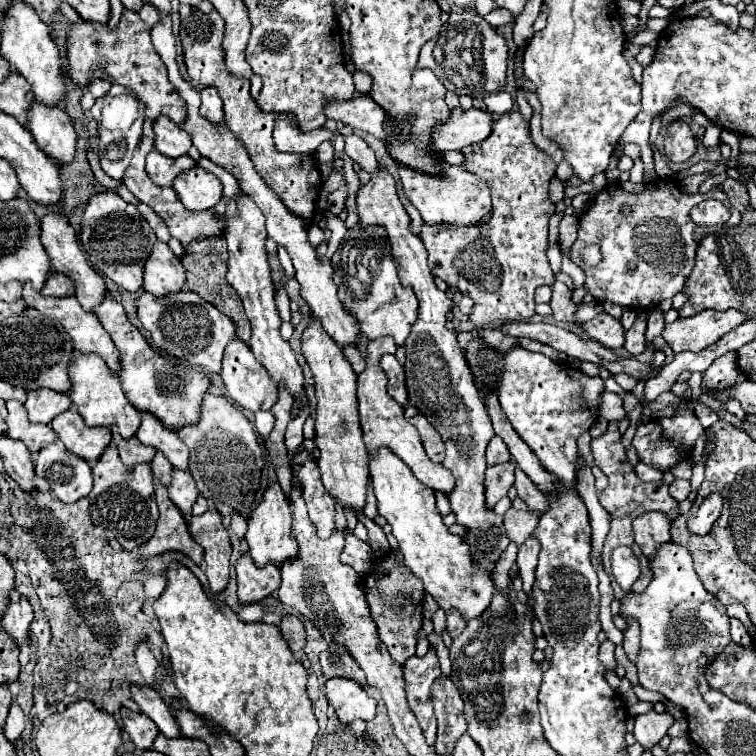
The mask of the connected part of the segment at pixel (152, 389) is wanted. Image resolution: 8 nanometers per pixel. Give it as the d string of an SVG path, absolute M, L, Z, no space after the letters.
M110 294L104 296L104 300L94 308L94 314L110 334L114 346L120 354L120 382L126 392L126 398L132 402L134 408L140 412L152 412L158 416L168 428L180 428L186 424L194 424L200 418L200 404L202 396L208 392L208 376L202 372L202 368L192 368L190 364L182 360L164 360L158 352L150 348L150 344L142 338L138 328L132 326L132 322L126 318L124 306L114 300Z

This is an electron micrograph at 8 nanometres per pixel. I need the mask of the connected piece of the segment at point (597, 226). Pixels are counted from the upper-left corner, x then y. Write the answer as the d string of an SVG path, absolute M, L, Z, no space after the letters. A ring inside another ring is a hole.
M660 178L652 184L646 184L646 188L638 194L630 194L626 190L622 190L620 186L610 186L604 188L602 192L596 194L596 200L586 208L586 212L580 216L580 228L578 228L578 240L572 244L570 248L570 260L574 264L578 264L584 274L586 274L586 292L592 294L598 302L614 302L626 308L636 308L636 310L654 310L662 300L672 298L674 294L678 294L684 286L684 280L688 278L688 274L694 268L694 256L696 256L696 248L698 248L698 240L710 232L708 226L700 226L694 224L690 220L690 210L700 204L706 198L716 198L720 200L724 206L730 208L730 218L726 224L722 224L724 228L736 226L740 222L740 212L730 206L730 200L726 196L726 192L722 192L722 188L714 186L708 194L686 194L680 190L678 182L672 178ZM630 206L630 212L624 212L622 208ZM586 244L598 244L602 250L602 262L598 266L586 266L580 258L580 250ZM634 262L636 268L630 270L628 264Z

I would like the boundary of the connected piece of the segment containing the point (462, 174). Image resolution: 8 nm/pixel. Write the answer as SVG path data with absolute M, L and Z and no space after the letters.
M438 156L438 164L440 164L438 176L414 172L412 168L406 168L406 166L398 168L404 192L406 192L408 200L422 214L422 220L426 224L454 224L454 226L476 224L478 220L482 220L492 208L488 186L478 176L462 170L460 166L452 166L452 164L444 162L444 158L440 158L440 156Z

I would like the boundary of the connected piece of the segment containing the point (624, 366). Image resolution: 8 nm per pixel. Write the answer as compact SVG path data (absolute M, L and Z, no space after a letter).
M514 322L514 324L502 324L502 328L498 328L502 334L508 334L508 336L514 336L514 338L520 338L520 336L526 336L526 338L532 338L532 340L538 340L542 344L548 344L552 346L554 350L560 350L564 354L568 354L570 358L578 358L578 360L588 360L588 362L594 362L594 364L602 364L606 370L610 370L610 374L620 374L620 372L626 372L630 376L644 376L648 374L652 368L650 364L642 364L638 362L636 358L622 358L622 356L616 356L612 350L600 346L598 342L584 342L580 336L568 332L568 330L562 330L558 326L552 326L552 324L544 324L544 322Z

